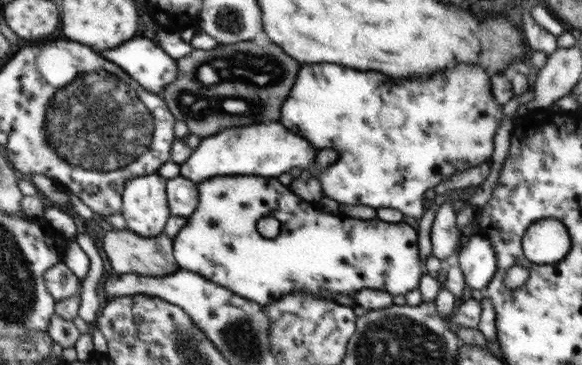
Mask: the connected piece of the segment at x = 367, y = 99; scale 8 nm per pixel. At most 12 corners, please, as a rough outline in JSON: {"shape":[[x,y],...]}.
{"shape":[[301,63],[279,122],[347,206],[416,225],[508,118],[478,64],[383,86]]}

